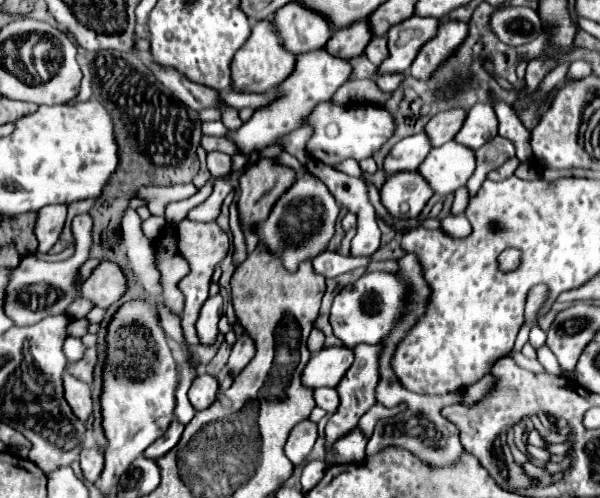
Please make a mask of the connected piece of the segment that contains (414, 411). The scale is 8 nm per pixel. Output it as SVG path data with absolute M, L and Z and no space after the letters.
M384 340L382 344L384 344L384 352L380 356L380 384L376 388L376 396L378 396L378 402L382 402L386 408L398 408L398 412L376 424L374 434L366 448L366 454L376 454L380 448L386 448L386 446L402 446L402 448L408 448L412 454L420 456L424 462L434 466L454 462L456 456L460 456L462 452L458 428L446 418L442 418L440 408L456 400L456 394L430 396L430 394L416 394L406 390L392 370L392 354L396 348L388 348L390 344L388 340Z

